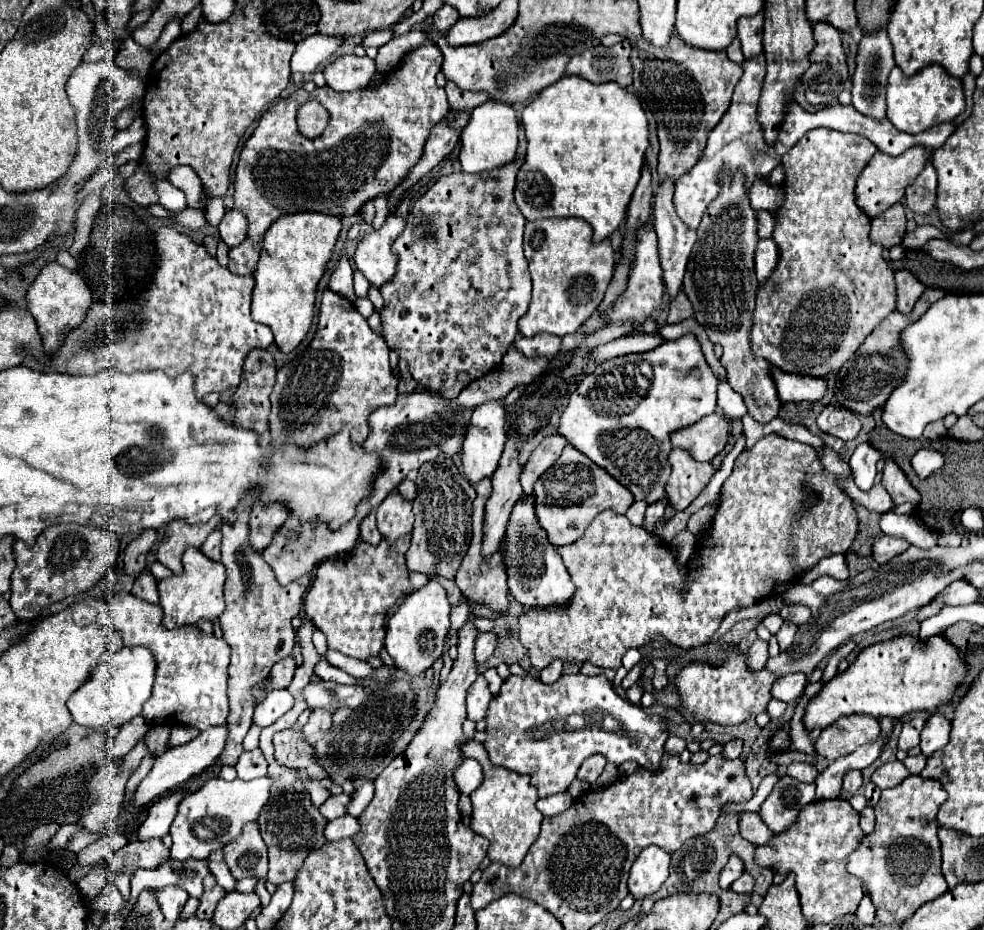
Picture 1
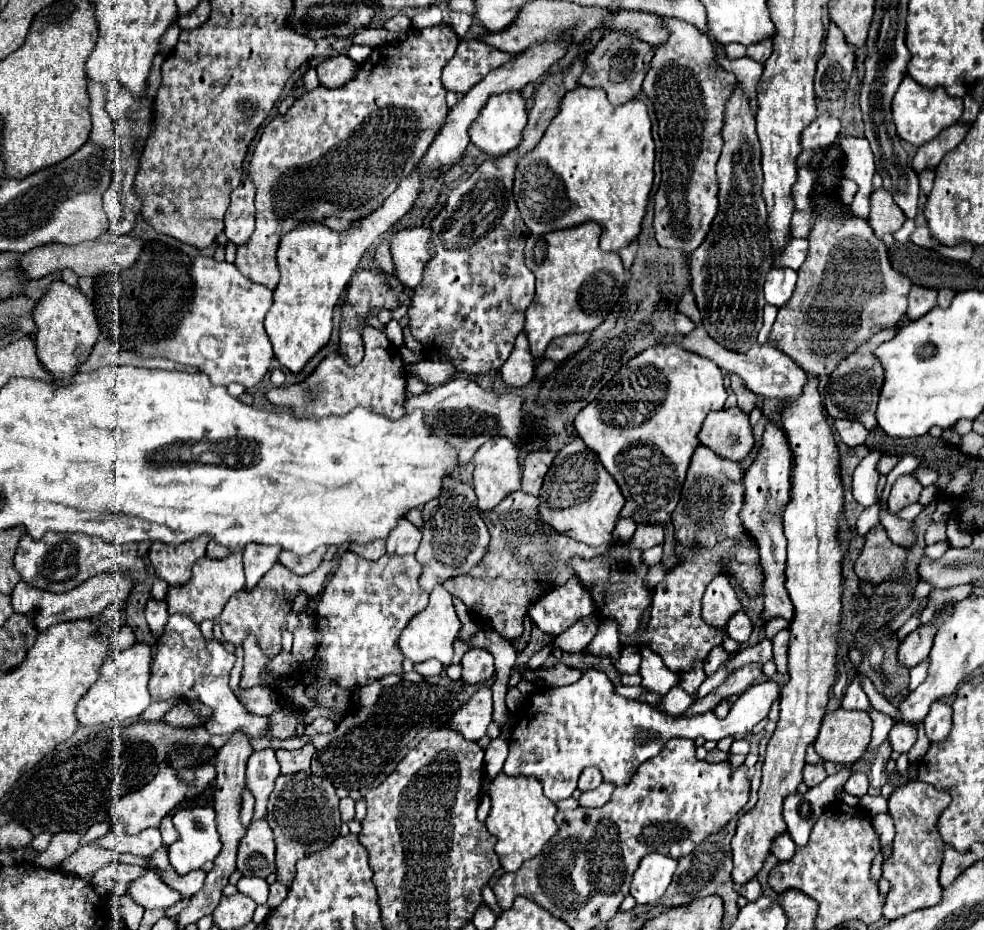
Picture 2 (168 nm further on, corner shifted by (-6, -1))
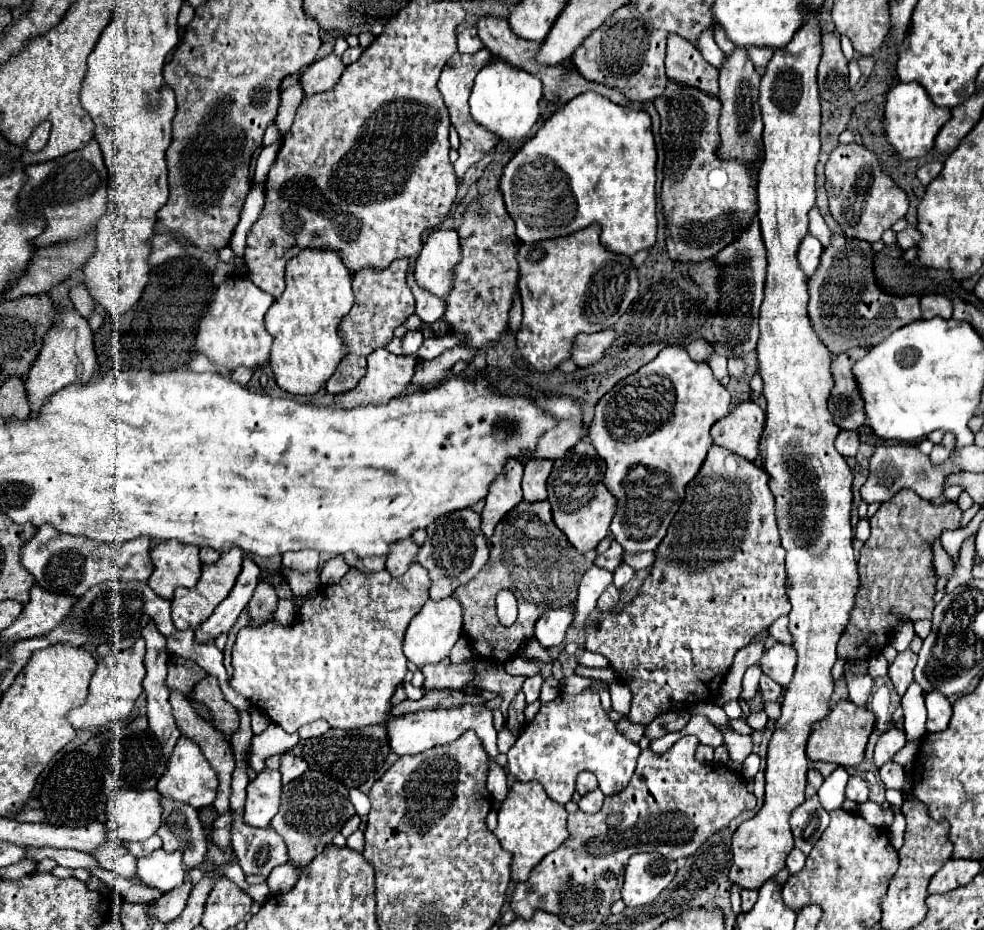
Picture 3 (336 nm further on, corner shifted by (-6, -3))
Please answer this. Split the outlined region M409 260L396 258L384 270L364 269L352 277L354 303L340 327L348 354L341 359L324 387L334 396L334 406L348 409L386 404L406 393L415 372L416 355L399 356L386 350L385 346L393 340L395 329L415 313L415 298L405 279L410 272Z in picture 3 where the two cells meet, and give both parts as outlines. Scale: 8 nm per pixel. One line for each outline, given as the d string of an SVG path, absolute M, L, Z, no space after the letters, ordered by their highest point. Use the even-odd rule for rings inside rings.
M396 258L384 270L364 269L352 277L354 303L349 314L342 319L340 335L348 346L348 354L341 359L335 373L327 379L324 387L333 396L356 389L360 380L365 377L368 357L372 351L385 349L393 340L395 329L415 313L415 298L407 285L410 272L409 258Z
M386 349L372 351L368 357L365 377L360 380L356 389L334 396L333 405L340 408L355 408L357 406L370 406L386 404L394 398L402 397L406 393L415 372L416 355L397 355Z

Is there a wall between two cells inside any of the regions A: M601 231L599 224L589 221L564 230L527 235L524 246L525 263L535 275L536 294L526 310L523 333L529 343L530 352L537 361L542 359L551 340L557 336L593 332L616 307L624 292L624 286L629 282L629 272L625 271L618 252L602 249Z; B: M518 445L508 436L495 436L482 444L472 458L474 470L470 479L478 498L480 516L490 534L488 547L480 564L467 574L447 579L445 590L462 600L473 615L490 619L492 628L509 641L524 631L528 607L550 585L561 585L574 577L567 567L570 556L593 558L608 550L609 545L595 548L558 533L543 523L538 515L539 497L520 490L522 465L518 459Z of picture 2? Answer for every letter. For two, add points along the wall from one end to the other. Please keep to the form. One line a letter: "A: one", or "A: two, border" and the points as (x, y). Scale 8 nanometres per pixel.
A: one
B: two, border (519, 489), (510, 491), (490, 509), (480, 511)

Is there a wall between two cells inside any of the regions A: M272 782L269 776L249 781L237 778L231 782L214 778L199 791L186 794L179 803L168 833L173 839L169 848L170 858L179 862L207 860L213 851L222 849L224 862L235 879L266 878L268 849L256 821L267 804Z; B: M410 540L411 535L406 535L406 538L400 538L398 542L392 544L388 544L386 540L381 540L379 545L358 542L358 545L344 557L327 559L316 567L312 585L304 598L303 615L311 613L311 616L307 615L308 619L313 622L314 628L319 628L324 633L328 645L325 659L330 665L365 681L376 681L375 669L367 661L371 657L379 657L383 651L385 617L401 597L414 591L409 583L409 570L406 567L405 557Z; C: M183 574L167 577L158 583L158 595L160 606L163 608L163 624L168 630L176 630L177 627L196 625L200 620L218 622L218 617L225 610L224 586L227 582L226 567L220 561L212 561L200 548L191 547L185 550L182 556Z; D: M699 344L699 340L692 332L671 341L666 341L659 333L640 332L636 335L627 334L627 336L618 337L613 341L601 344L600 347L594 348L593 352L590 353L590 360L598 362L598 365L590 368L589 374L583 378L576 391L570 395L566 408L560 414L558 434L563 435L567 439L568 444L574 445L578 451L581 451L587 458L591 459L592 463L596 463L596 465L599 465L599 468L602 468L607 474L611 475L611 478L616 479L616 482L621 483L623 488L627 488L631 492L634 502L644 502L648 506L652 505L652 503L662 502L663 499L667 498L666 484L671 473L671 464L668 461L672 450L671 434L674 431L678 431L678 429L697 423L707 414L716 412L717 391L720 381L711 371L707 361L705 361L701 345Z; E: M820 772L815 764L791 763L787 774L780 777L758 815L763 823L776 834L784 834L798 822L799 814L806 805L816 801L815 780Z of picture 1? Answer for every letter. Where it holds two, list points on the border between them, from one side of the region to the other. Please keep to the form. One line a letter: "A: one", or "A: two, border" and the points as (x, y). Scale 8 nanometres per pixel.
A: two, border (255, 822), (248, 822), (222, 849)
B: two, border (328, 648), (334, 648), (347, 656), (366, 662)
C: one
D: two, border (665, 341), (650, 350), (628, 352), (598, 363)
E: two, border (786, 775), (803, 782), (813, 783)

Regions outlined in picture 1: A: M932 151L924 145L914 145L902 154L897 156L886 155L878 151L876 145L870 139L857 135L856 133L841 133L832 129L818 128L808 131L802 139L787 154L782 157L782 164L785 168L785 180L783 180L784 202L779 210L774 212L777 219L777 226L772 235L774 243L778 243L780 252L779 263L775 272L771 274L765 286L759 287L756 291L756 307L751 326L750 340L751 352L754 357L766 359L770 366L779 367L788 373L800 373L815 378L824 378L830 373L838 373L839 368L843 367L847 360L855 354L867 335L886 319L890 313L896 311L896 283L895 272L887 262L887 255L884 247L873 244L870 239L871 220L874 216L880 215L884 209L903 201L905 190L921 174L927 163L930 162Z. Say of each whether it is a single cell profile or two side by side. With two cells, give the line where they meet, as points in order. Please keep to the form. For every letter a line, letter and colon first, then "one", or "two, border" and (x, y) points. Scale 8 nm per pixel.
A: two, border (877, 150), (860, 171), (854, 186), (855, 202), (870, 220)

